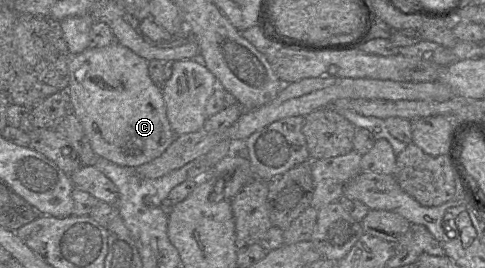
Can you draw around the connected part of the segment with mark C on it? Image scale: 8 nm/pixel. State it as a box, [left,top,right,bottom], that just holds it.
[67,42,176,168]

